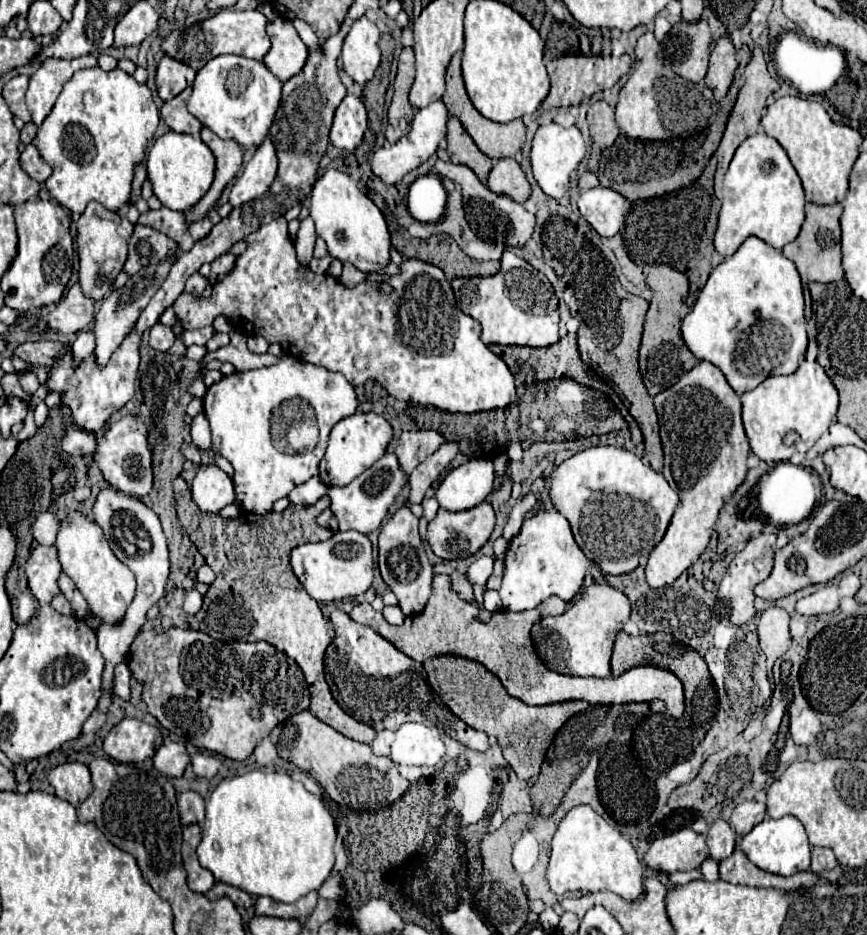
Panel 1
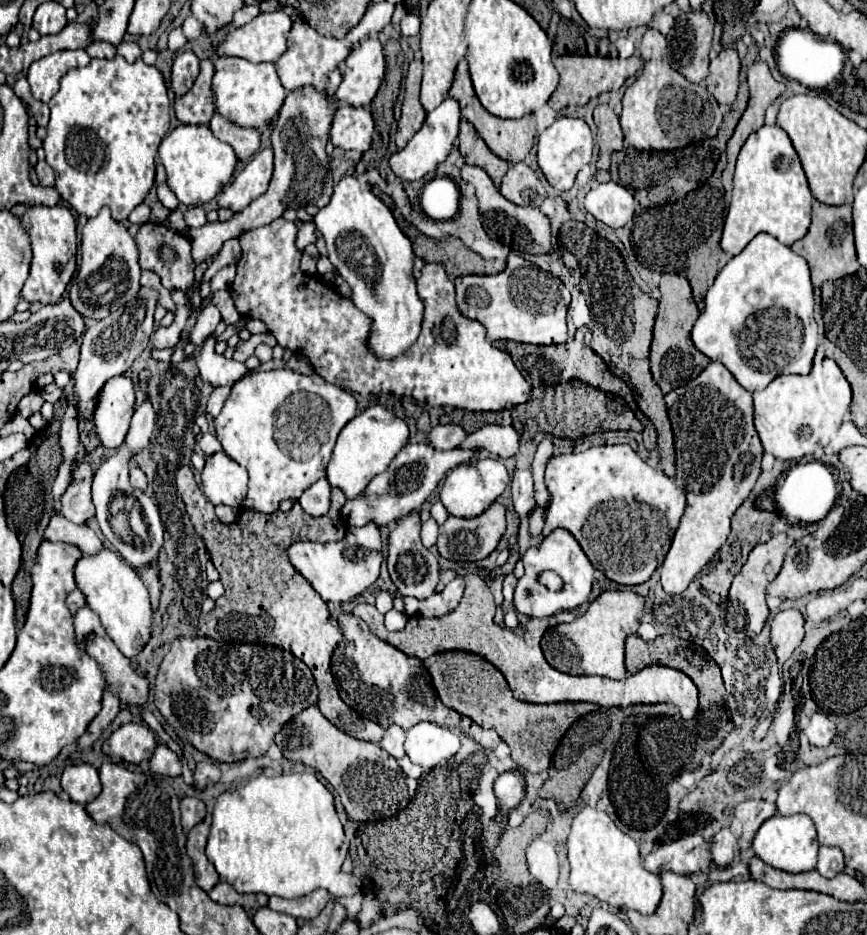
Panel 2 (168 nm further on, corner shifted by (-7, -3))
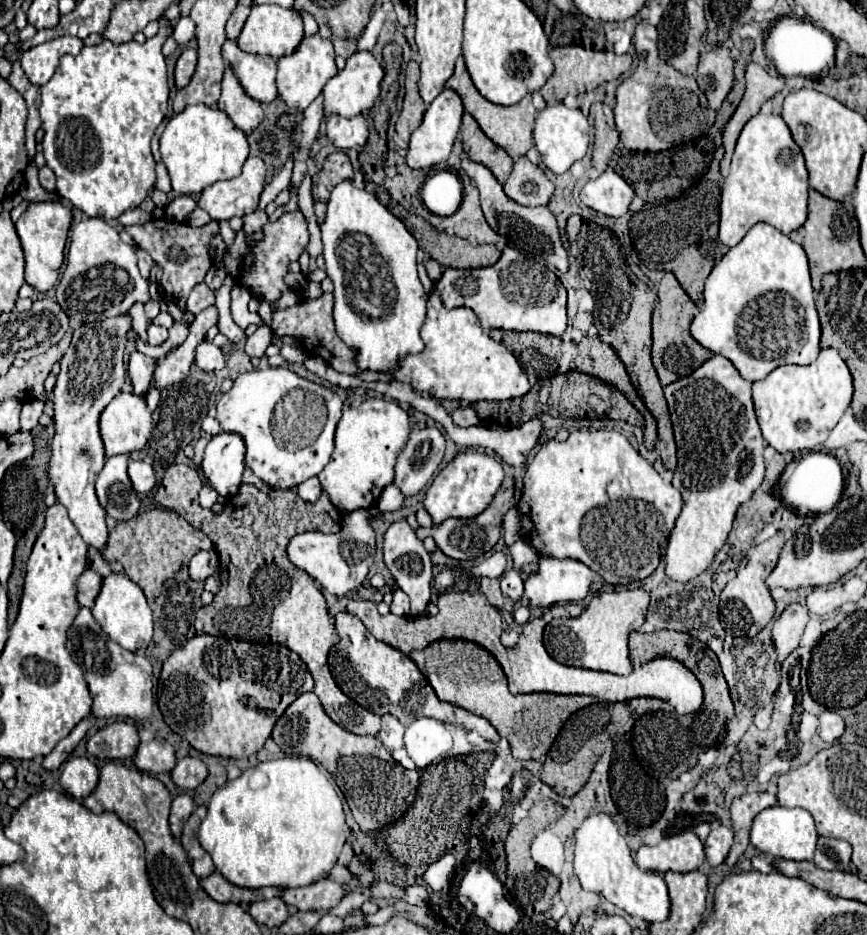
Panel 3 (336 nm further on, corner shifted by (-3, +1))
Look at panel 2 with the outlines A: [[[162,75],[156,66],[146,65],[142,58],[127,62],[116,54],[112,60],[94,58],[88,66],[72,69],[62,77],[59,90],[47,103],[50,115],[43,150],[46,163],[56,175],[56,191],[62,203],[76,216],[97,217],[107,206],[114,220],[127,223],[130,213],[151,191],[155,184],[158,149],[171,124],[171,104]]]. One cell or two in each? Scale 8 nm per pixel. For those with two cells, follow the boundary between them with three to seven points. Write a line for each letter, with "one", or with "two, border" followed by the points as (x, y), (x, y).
A: one

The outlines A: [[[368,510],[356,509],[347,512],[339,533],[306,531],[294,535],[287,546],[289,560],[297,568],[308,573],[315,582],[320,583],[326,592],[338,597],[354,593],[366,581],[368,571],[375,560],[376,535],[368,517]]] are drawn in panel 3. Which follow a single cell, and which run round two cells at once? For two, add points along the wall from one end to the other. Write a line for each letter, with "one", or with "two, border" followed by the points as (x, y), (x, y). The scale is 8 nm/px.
A: one

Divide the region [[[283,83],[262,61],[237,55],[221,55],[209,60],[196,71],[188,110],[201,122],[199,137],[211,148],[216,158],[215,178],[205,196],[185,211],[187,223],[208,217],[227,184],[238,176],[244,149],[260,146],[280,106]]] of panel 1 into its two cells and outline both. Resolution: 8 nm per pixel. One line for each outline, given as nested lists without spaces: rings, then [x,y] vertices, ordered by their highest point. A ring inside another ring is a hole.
[[[237,55],[216,56],[196,71],[188,110],[219,138],[233,139],[243,149],[258,147],[268,136],[280,106],[281,86],[283,83],[262,61]]]
[[[202,126],[199,137],[215,154],[215,178],[205,196],[195,206],[185,211],[187,223],[208,217],[209,212],[216,208],[216,202],[227,184],[238,176],[244,155],[244,149],[240,143],[233,139],[219,138],[207,126]]]

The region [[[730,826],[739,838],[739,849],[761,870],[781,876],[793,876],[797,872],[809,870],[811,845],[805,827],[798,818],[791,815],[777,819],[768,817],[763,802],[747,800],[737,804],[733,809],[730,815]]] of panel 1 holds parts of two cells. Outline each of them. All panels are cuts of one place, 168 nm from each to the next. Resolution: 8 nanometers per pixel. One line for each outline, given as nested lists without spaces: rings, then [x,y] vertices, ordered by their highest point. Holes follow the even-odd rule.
[[[747,800],[747,802],[737,804],[733,809],[733,813],[730,815],[730,826],[732,826],[737,838],[742,838],[742,836],[751,832],[754,826],[757,826],[766,816],[767,809],[763,802]]]
[[[791,815],[777,819],[766,816],[751,832],[739,838],[738,847],[755,866],[771,874],[793,876],[810,868],[811,845],[805,827]]]

